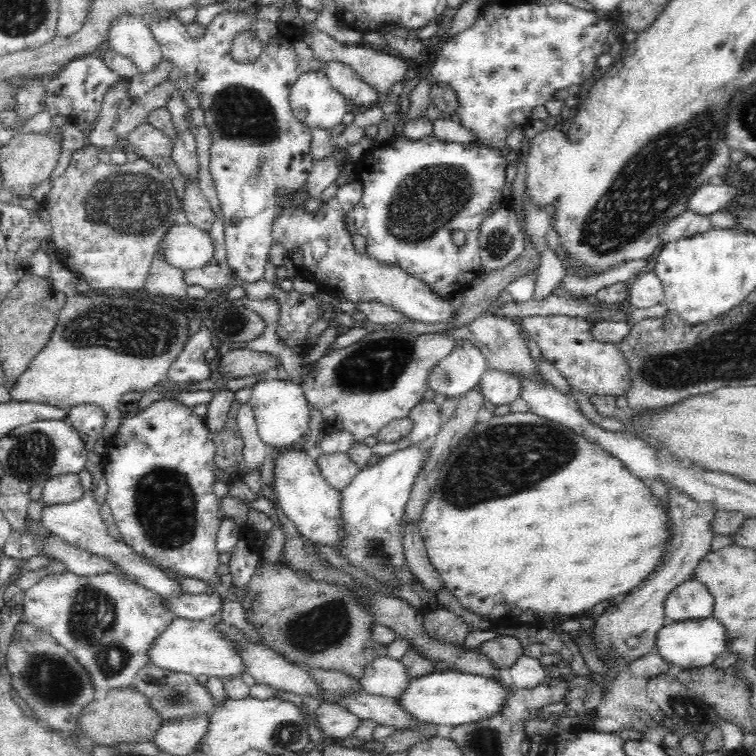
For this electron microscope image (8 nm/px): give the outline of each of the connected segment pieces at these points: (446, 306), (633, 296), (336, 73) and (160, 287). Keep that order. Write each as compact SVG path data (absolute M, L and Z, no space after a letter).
M350 182L340 187L338 190L340 198L330 200L328 208L319 207L314 214L306 214L304 206L298 206L294 210L288 200L288 206L284 208L282 216L271 225L273 239L280 242L288 251L300 247L303 250L301 275L317 285L340 288L346 294L347 301L353 303L378 301L424 324L451 325L455 319L453 307L446 298L434 293L425 281L410 276L410 273L402 271L397 265L381 265L369 256L356 254L344 218L356 208L362 197L363 186L358 183L360 182Z
M653 272L637 275L635 281L627 288L627 302L629 309L652 308L662 302L661 280Z
M329 60L324 72L330 84L345 96L353 108L366 109L380 99L378 93L374 93L372 87L366 85L360 75L343 62Z
M156 253L143 286L144 294L182 298L187 294L186 288L188 285L184 280L184 271L170 265L162 259L160 253Z

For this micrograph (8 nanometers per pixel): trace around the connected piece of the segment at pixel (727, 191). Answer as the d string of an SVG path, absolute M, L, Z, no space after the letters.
M702 184L686 204L686 210L701 215L709 215L718 212L732 203L732 198L738 194L736 188L728 184Z

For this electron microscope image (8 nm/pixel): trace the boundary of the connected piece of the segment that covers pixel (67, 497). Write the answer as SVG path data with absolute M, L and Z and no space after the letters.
M78 473L61 474L47 480L41 486L41 498L48 506L68 504L82 498Z

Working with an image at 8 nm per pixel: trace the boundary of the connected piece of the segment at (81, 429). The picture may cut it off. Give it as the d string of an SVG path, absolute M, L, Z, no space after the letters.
M80 404L67 412L66 422L83 437L102 436L105 427L105 413L92 404Z

